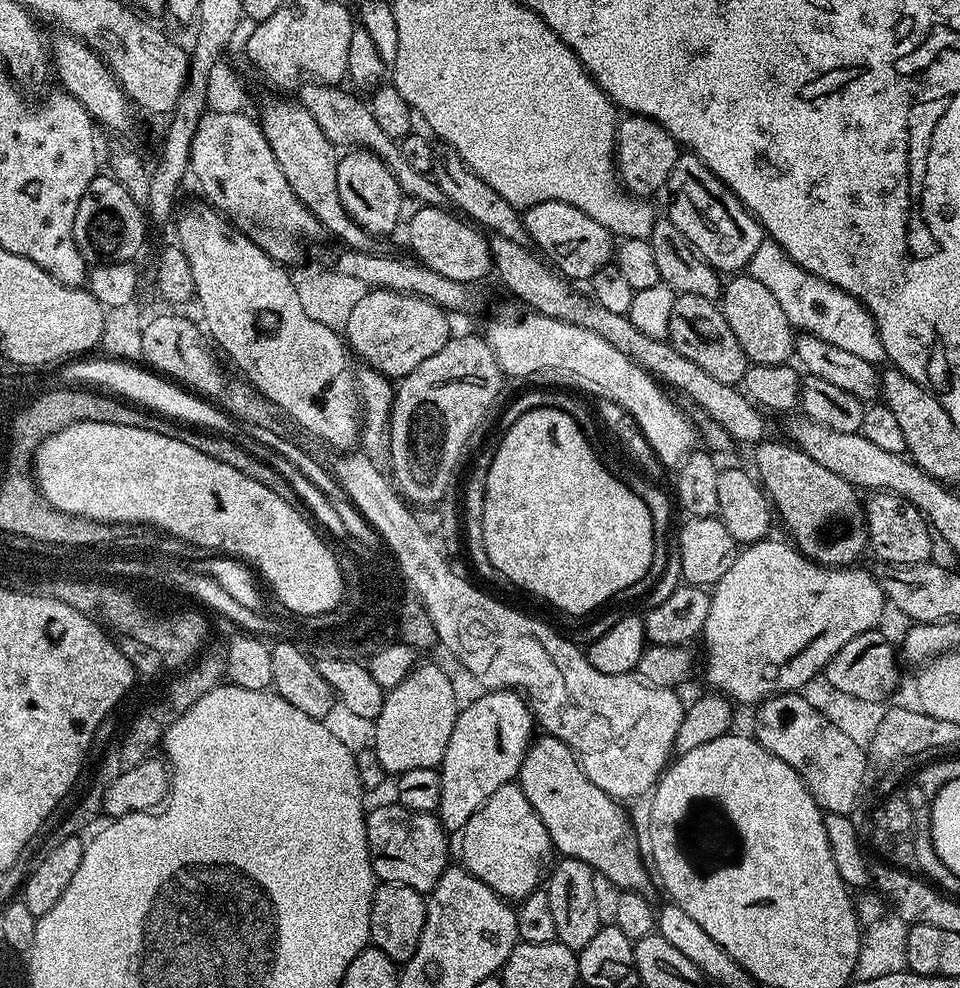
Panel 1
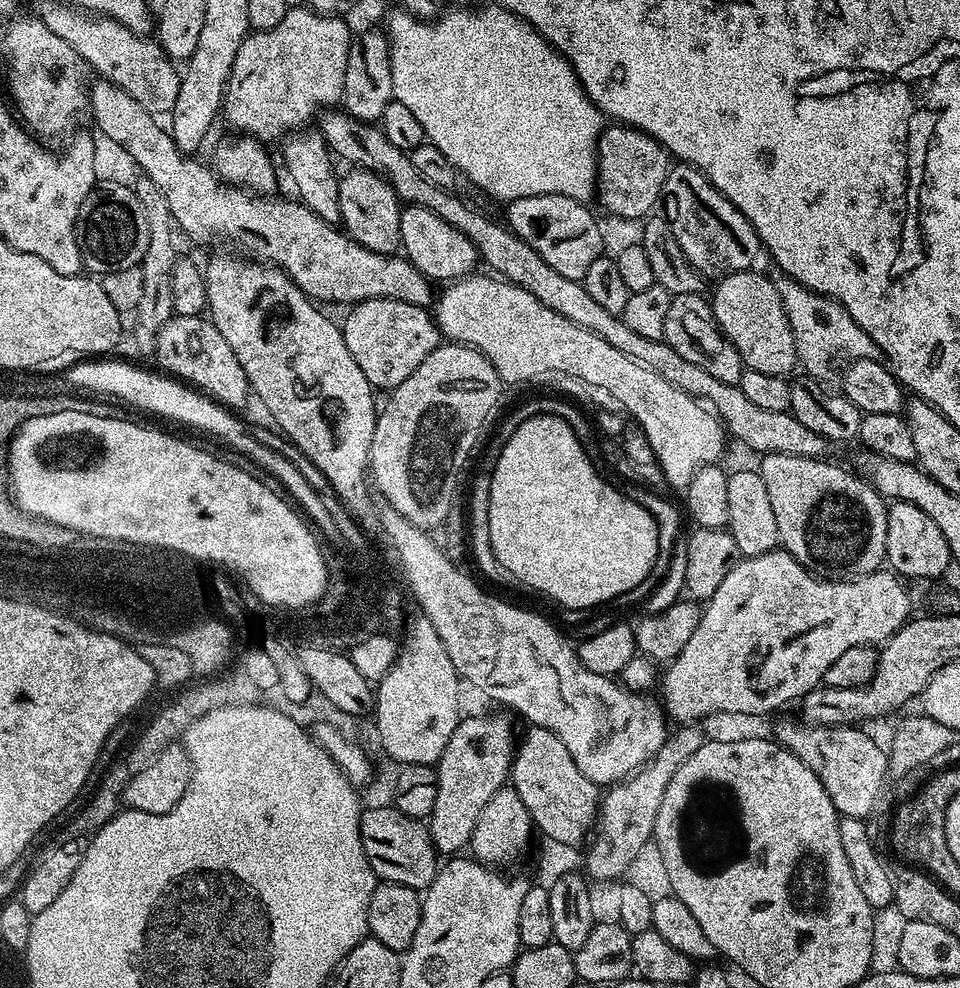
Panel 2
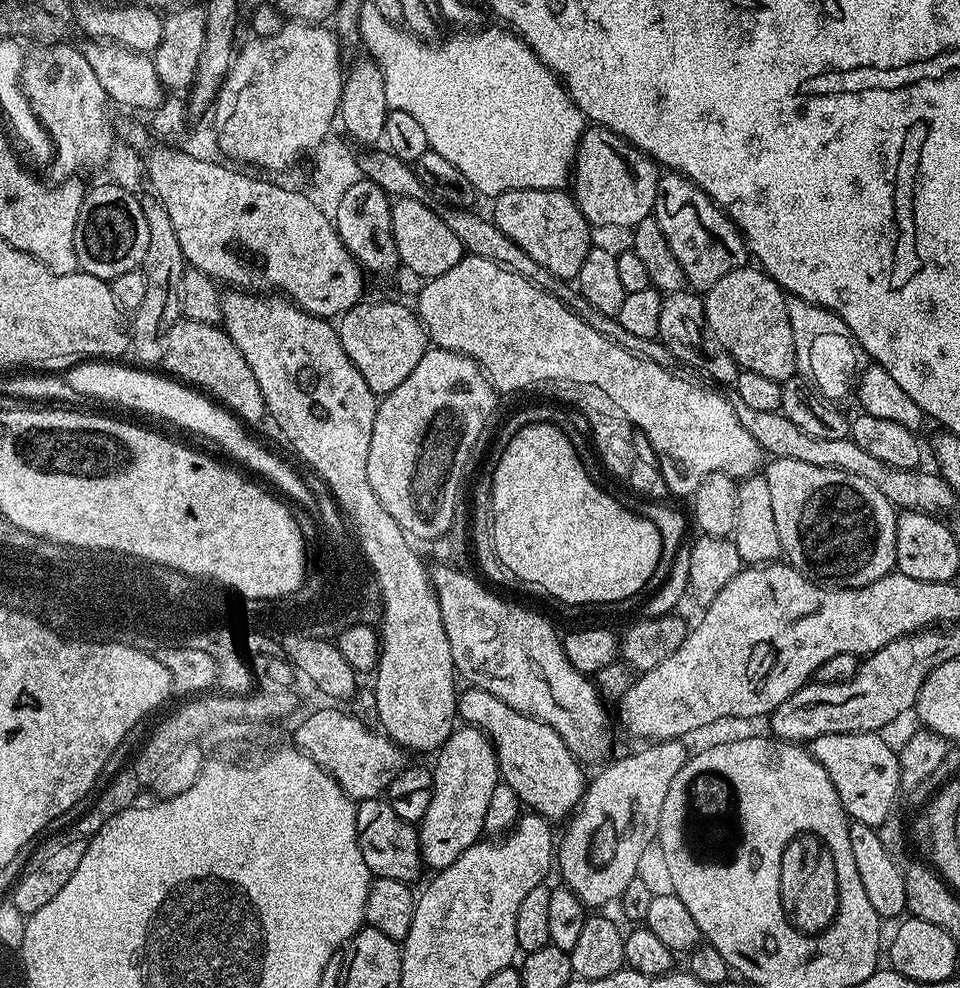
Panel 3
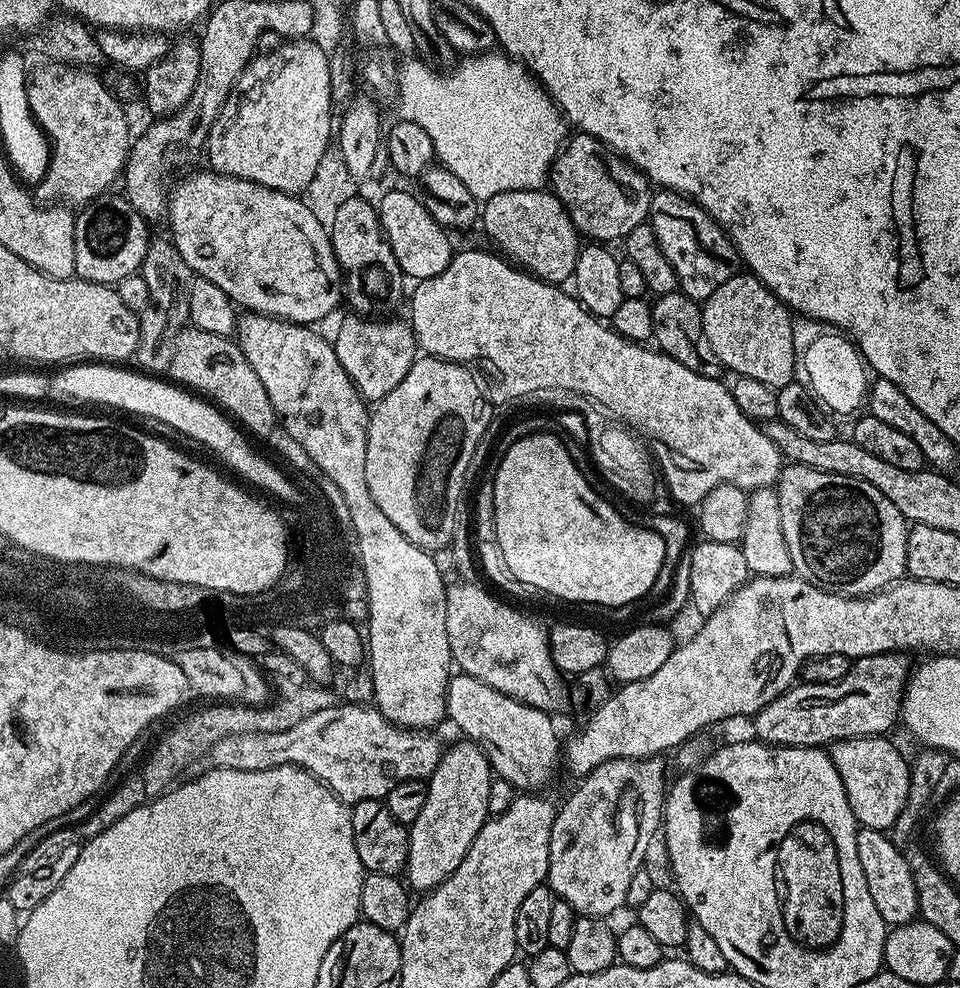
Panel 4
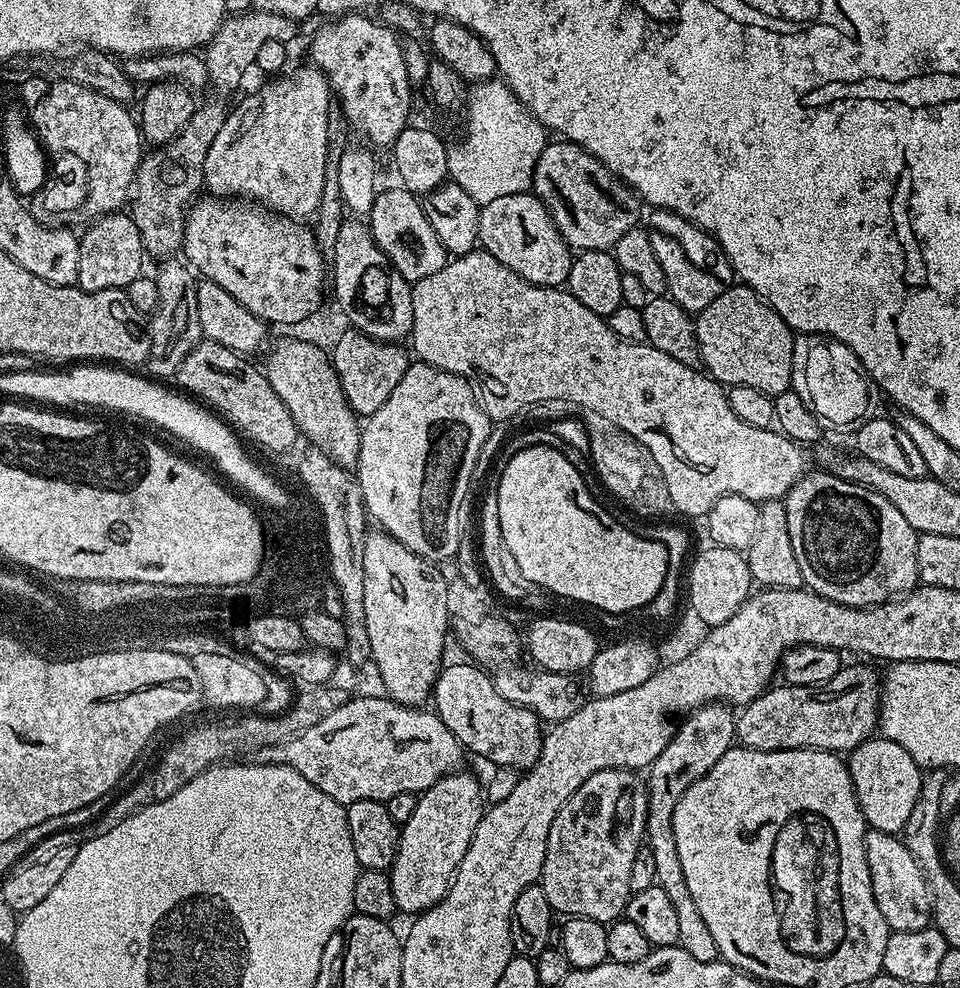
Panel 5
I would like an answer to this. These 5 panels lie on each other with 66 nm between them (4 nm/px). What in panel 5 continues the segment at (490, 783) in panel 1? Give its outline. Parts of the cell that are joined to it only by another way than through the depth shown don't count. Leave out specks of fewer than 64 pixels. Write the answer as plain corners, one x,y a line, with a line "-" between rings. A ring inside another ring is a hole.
464,771
450,772
438,782
434,782
434,786
419,793
414,806
414,814
410,814
410,818
400,829
400,841
390,869
390,877
394,902
401,913
403,911
412,912
411,914
425,912
448,893
452,878
456,875
458,866
478,830
478,822
486,811
486,796
482,791
481,781
479,784
470,773

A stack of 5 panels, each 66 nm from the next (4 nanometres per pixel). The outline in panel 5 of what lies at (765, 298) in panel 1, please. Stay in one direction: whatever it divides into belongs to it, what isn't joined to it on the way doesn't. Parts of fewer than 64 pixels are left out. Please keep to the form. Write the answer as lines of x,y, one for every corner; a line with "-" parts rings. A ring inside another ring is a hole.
732,284
710,306
695,317
696,341
700,351
700,363
707,375
727,387
751,386
770,397
778,397
791,389
793,366
793,342
795,333
787,322
771,306
765,303
747,285

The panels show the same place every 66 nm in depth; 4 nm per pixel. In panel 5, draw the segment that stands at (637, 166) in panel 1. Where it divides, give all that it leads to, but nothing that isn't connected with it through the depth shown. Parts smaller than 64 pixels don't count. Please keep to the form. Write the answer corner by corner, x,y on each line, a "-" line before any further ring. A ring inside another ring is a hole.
563,138
553,139
544,148
532,175
531,191
547,204
552,220
573,250
606,252
615,249
618,238
641,223
640,197
598,158

